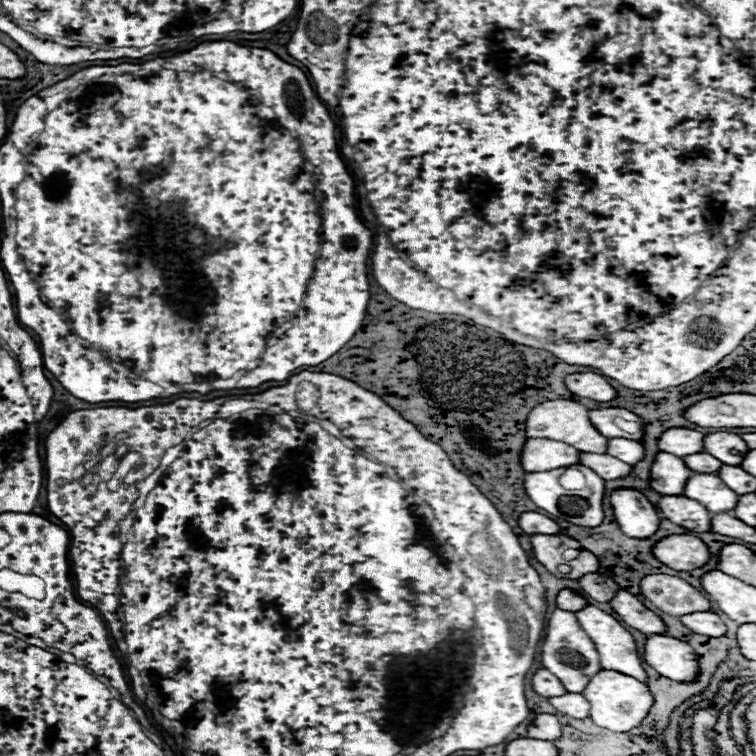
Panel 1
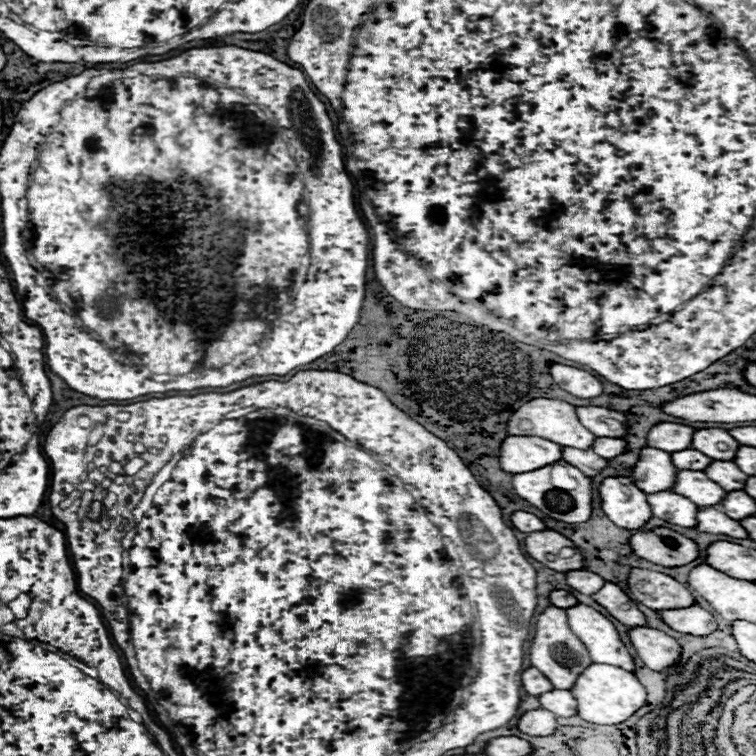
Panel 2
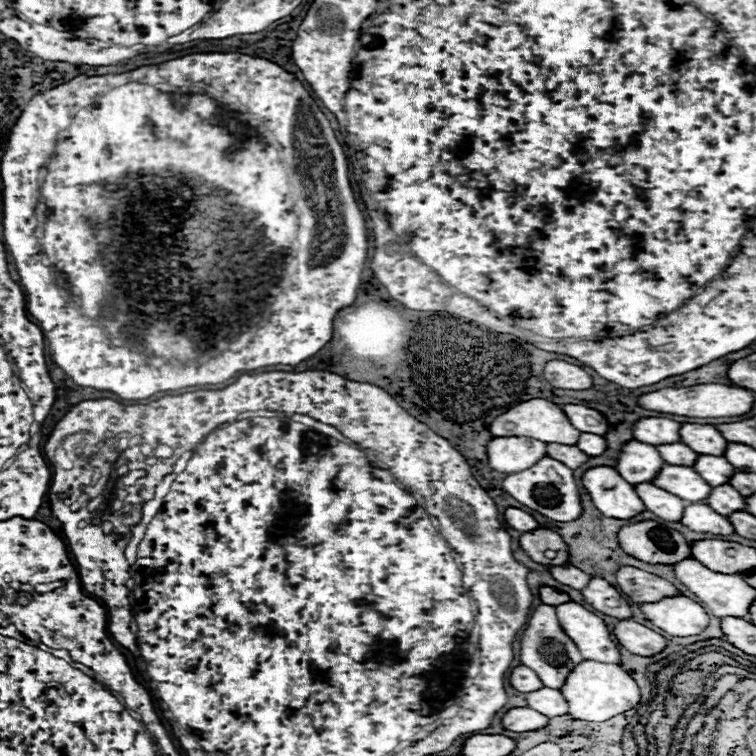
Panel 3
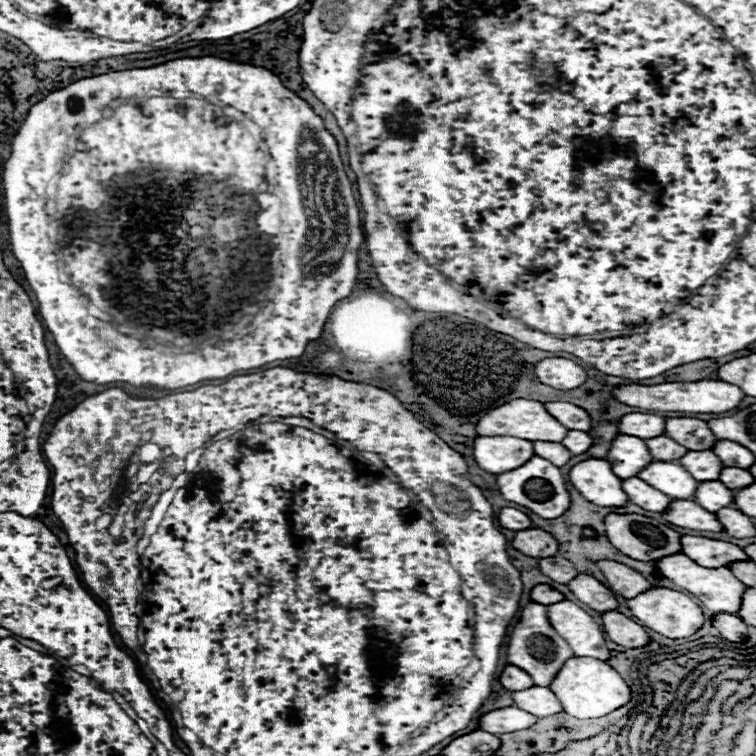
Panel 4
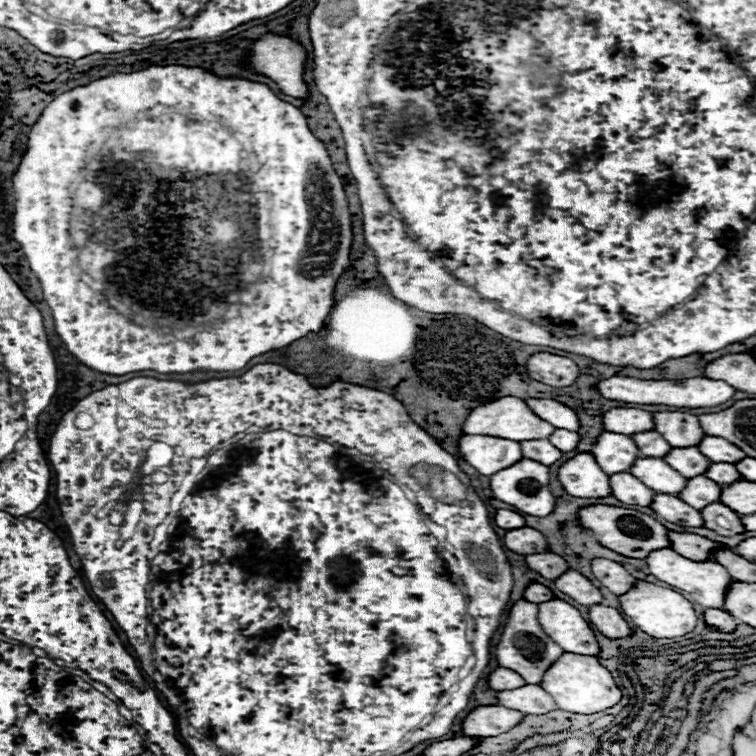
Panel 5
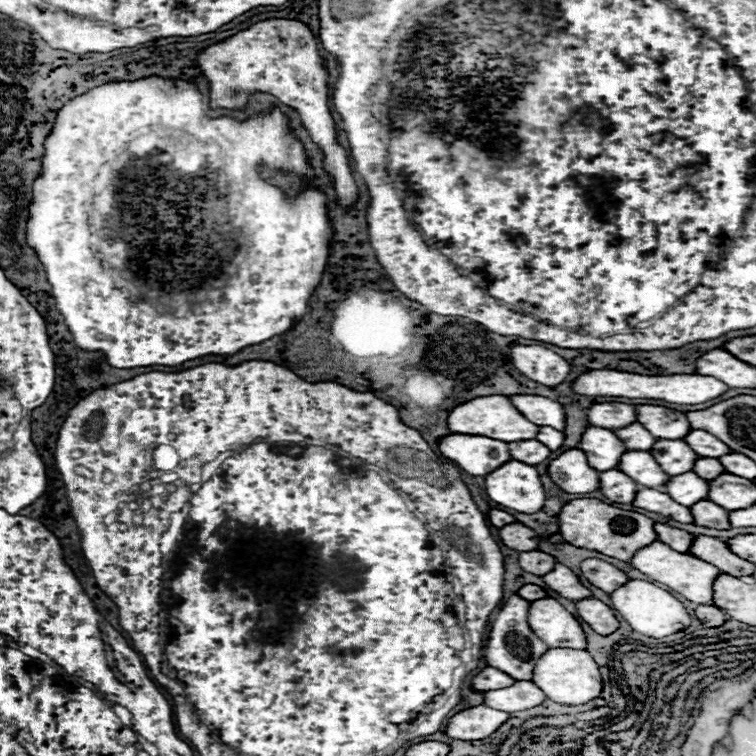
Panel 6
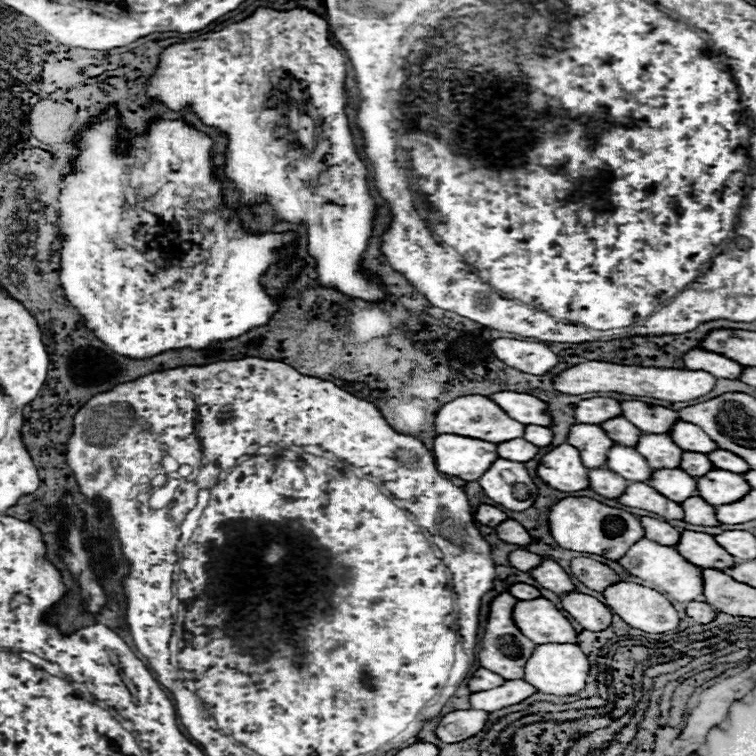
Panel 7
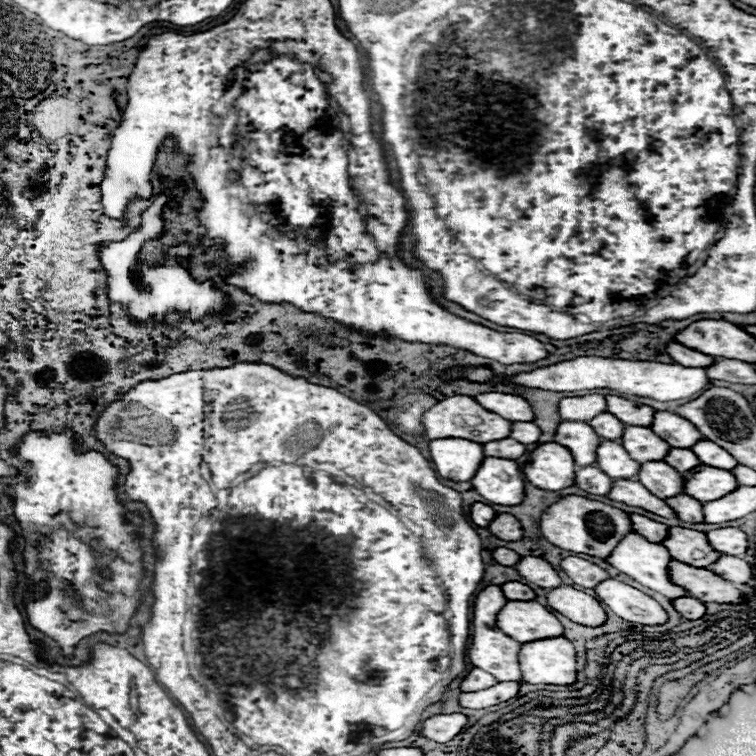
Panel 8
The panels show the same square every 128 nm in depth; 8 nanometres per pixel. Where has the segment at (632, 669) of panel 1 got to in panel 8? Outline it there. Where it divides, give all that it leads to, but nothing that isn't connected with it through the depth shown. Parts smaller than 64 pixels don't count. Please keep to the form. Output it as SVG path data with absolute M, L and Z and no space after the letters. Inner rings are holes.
M508 602L500 616L498 628L518 642L534 642L542 638L564 636L560 620L544 606L534 602Z

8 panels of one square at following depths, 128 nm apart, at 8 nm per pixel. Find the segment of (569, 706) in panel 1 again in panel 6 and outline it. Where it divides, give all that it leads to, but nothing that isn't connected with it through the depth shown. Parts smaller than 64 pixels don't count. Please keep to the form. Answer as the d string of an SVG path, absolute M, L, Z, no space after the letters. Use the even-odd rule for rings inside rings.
M518 680L514 686L502 690L484 692L484 704L504 712L522 712L534 706L540 706L546 700L546 694L528 680Z

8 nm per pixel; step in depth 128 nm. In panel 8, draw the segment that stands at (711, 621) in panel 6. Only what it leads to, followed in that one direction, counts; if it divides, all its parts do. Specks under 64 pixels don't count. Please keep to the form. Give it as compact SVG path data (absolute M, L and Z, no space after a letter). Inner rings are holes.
M690 596L676 598L672 604L682 614L682 618L686 618L686 620L698 620L706 614L706 606L702 602L698 602L696 598L690 598Z

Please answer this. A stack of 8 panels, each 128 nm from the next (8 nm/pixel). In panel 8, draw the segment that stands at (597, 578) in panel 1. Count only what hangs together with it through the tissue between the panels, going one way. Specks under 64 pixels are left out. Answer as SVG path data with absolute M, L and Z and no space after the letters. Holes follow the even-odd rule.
M496 548L492 556L494 556L494 560L496 560L498 564L502 564L502 566L516 566L516 564L522 560L522 556L516 554L516 552L510 550L510 548Z

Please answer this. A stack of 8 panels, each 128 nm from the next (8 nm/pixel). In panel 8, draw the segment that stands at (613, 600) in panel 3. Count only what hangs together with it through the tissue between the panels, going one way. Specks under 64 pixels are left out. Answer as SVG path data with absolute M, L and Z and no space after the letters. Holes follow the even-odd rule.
M522 558L522 562L518 562L518 566L514 566L514 568L518 570L518 574L522 578L534 582L536 586L540 586L544 590L562 586L558 572L552 568L550 562L546 562L542 558Z

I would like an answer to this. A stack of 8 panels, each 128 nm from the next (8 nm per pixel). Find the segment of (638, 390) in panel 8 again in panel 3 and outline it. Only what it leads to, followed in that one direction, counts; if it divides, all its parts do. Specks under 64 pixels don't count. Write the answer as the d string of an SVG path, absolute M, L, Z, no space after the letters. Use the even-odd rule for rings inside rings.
M706 384L706 386L690 386L690 388L656 390L656 392L640 396L638 404L646 410L676 414L676 416L688 416L688 418L730 418L730 416L748 414L754 406L754 398L744 388L724 386L724 384Z

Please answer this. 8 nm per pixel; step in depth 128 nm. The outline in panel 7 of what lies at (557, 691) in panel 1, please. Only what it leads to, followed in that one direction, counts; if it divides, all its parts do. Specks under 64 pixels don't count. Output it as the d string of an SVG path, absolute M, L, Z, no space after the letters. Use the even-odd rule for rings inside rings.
M478 668L474 672L474 676L470 678L468 682L468 688L470 692L482 692L482 690L490 690L490 688L498 688L502 686L506 680L500 678L500 674L496 672L490 672L490 670L484 670L484 668Z

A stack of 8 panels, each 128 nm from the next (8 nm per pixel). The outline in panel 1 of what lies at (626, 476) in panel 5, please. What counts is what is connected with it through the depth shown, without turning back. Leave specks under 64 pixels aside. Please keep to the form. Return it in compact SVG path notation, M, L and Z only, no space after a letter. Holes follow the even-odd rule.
M662 496L658 502L658 508L666 520L682 528L688 528L694 532L710 532L712 528L710 512L700 502L694 502L686 496Z

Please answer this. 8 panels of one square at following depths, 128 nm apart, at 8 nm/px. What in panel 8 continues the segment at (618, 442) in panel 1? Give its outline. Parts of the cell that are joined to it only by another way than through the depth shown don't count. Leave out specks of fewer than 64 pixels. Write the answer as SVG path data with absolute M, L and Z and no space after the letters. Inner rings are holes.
M516 422L516 424L512 426L510 438L518 440L518 442L522 442L522 444L536 444L536 442L540 440L540 434L542 434L542 432L538 430L536 424L532 424L532 422Z

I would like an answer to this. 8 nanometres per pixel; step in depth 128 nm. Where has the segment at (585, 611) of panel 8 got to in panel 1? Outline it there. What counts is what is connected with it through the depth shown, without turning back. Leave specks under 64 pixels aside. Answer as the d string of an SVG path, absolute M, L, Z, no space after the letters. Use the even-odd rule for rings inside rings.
M652 634L644 646L644 662L674 682L694 682L700 676L698 654L682 640Z

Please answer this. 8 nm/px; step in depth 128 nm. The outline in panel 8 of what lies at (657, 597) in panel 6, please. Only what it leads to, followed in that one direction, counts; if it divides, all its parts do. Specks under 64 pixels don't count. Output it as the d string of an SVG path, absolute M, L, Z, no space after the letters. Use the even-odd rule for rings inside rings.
M608 578L606 582L600 582L594 592L602 604L606 604L616 616L626 622L646 626L660 626L668 622L668 612L660 606L658 600L624 582Z

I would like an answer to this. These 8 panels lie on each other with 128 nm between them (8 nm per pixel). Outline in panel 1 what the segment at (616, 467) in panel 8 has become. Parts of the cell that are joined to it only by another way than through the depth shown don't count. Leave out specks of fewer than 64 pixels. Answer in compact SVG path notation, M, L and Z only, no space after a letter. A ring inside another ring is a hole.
M692 474L684 488L684 496L702 502L710 514L730 512L738 504L738 494L734 494L734 490L730 490L716 474Z

